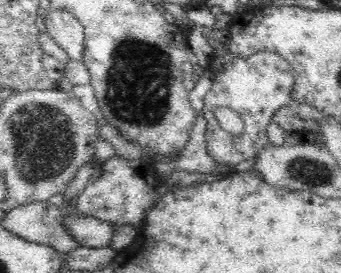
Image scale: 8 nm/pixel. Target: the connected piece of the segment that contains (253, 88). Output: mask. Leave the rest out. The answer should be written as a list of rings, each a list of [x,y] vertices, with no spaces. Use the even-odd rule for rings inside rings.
[[[215,51],[208,68],[212,71],[213,84],[204,98],[203,106],[203,116],[207,121],[206,148],[214,163],[234,168],[242,161],[253,159],[269,144],[268,125],[276,110],[283,106],[296,108],[297,103],[291,97],[295,83],[294,69],[284,57],[274,51],[262,51],[248,58]],[[217,106],[228,106],[240,113],[240,118],[244,121],[243,134],[234,136],[222,130],[219,122],[213,118],[213,110]]]

